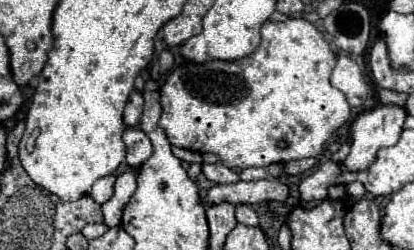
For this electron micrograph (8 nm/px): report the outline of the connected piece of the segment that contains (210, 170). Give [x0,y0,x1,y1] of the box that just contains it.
[203,162,239,184]

